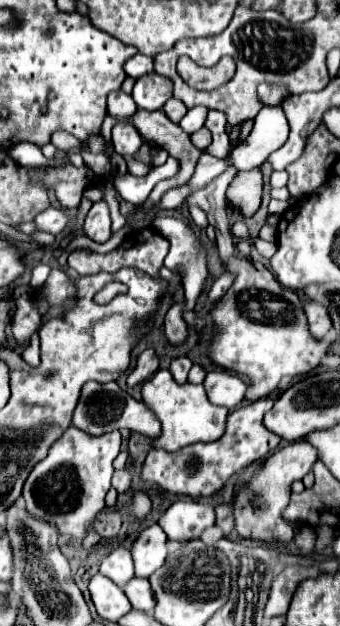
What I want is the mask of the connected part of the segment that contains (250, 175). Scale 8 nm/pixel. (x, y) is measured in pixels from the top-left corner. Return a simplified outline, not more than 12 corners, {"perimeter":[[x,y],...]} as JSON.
{"perimeter":[[237,172],[227,188],[229,204],[243,218],[261,206],[263,172]]}

